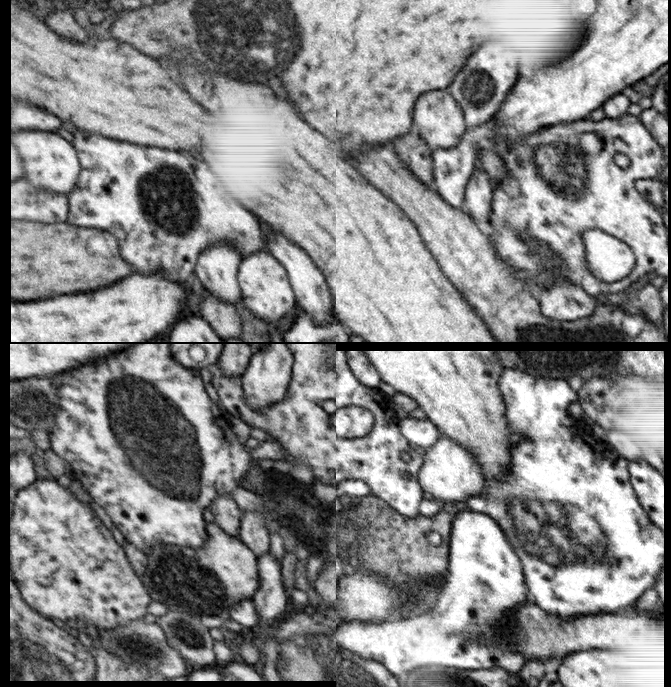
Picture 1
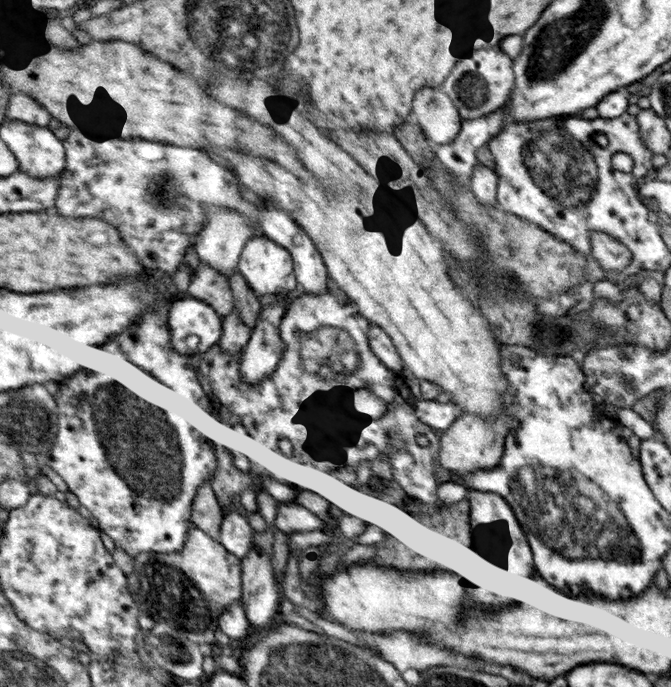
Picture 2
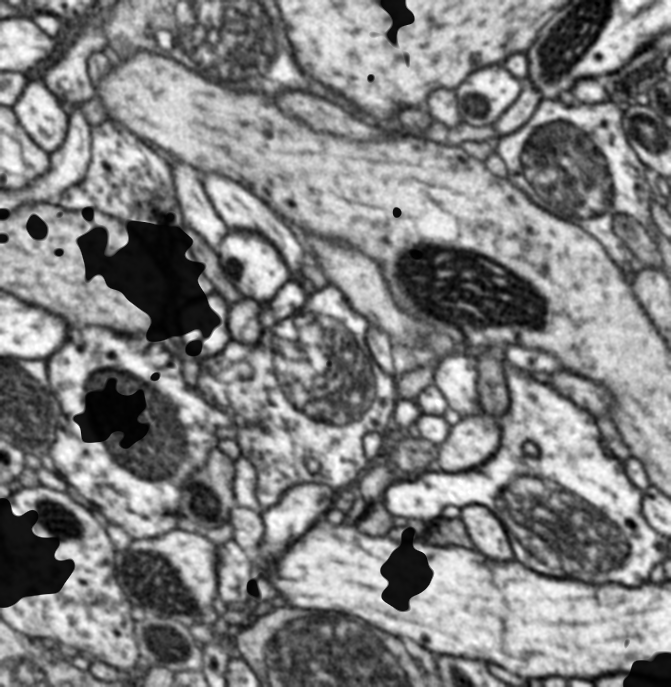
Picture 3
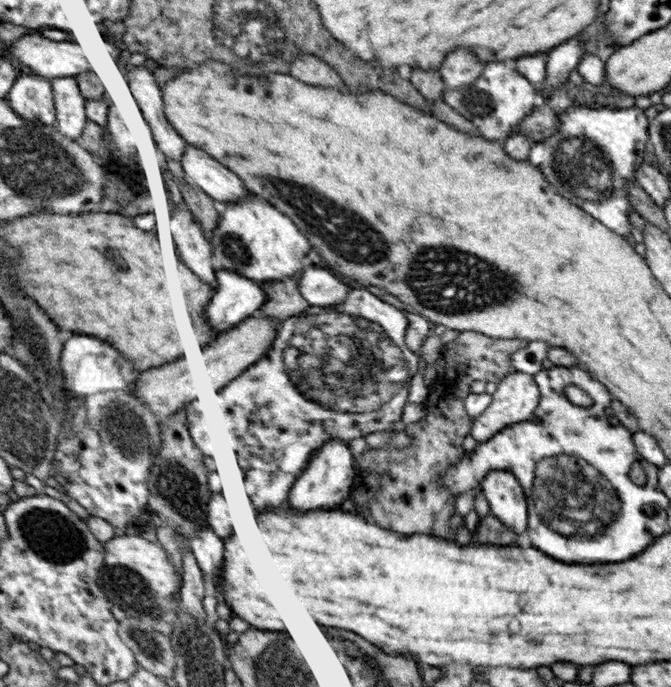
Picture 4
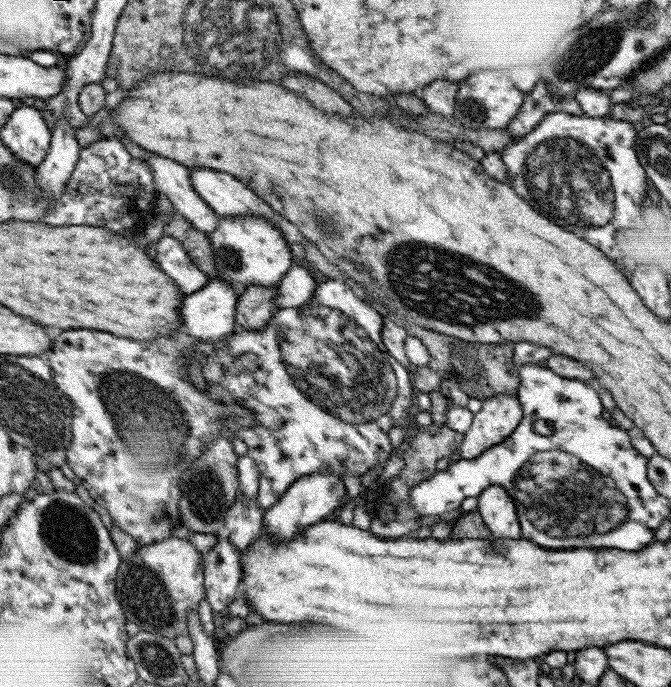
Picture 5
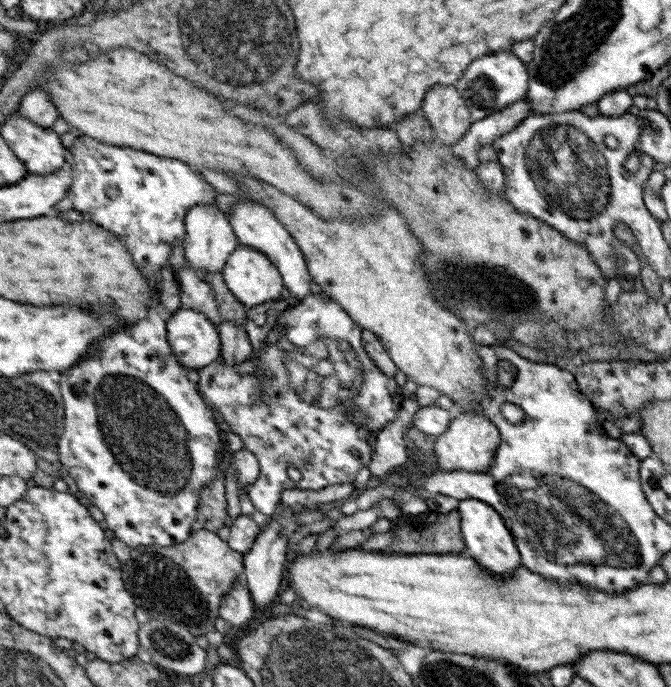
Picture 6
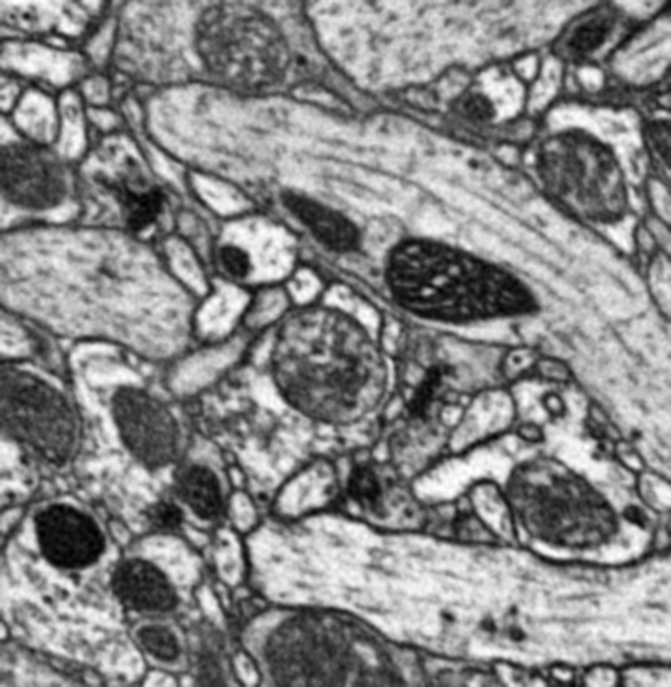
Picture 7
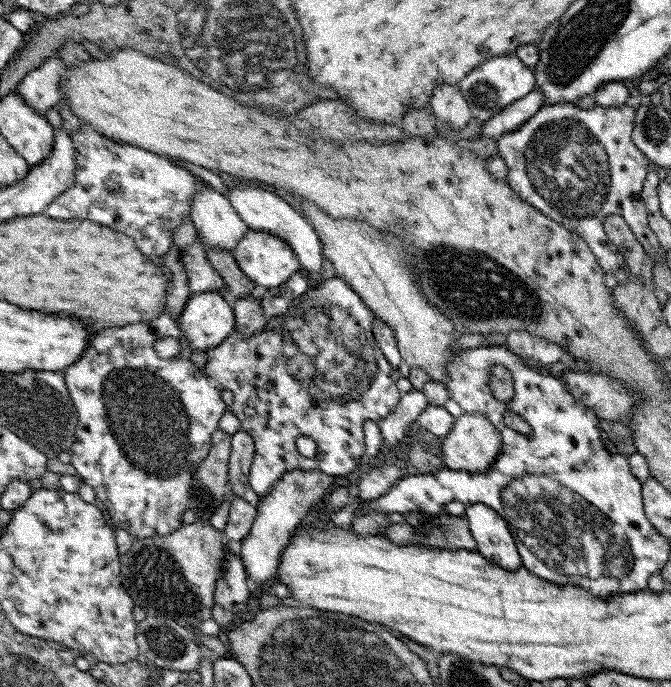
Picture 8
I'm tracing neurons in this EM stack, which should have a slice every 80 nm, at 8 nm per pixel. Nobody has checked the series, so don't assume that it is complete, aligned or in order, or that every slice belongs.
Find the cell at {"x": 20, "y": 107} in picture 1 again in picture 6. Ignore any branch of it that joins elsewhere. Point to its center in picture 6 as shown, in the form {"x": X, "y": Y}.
{"x": 39, "y": 106}

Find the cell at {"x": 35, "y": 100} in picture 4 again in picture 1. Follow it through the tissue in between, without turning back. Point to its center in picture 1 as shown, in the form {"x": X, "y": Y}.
{"x": 53, "y": 164}

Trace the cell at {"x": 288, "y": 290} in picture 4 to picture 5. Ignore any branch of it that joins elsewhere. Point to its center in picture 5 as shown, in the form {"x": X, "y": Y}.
{"x": 257, "y": 304}

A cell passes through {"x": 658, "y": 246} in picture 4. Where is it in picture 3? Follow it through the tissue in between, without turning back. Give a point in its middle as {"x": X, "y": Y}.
{"x": 655, "y": 291}

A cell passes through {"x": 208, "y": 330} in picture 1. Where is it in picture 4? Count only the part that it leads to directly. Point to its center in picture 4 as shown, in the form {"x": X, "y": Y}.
{"x": 239, "y": 297}

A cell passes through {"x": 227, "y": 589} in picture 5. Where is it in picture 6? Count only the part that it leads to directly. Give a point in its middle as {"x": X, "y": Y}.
{"x": 237, "y": 607}

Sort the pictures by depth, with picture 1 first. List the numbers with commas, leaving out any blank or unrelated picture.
1, 2, 6, 8, 3, 5, 7, 4

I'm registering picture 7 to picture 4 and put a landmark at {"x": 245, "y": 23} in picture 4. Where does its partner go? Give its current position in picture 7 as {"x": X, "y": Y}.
{"x": 241, "y": 42}

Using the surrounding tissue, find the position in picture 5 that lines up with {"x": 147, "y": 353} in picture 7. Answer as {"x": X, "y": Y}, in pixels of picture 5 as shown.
{"x": 142, "y": 342}

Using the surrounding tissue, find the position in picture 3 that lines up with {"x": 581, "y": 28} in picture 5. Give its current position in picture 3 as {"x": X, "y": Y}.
{"x": 568, "y": 11}

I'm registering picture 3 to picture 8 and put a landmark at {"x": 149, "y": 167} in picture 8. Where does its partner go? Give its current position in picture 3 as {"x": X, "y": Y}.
{"x": 148, "y": 162}

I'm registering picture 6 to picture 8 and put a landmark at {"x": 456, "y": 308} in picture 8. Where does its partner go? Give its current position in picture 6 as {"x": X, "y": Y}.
{"x": 452, "y": 308}

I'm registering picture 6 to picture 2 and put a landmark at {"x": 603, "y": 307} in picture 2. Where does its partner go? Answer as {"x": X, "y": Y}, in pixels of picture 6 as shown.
{"x": 606, "y": 318}

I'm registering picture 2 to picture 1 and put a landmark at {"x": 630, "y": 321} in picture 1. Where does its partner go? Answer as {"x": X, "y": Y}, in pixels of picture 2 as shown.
{"x": 630, "y": 312}

